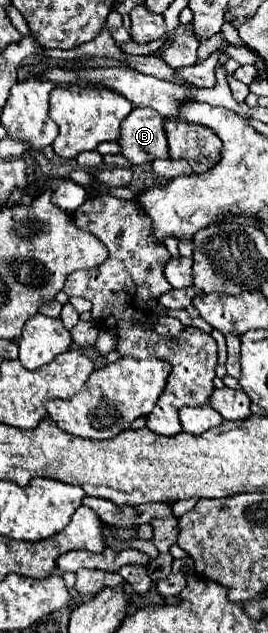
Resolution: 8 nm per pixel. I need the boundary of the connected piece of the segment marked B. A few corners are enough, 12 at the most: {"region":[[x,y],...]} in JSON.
{"region":[[133,109],[121,153],[133,163],[169,157],[165,119]]}

